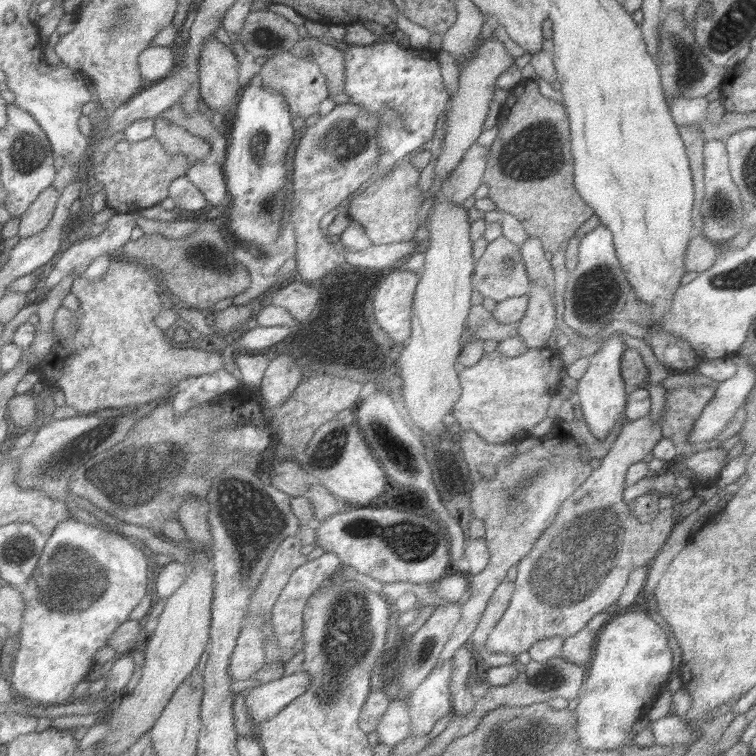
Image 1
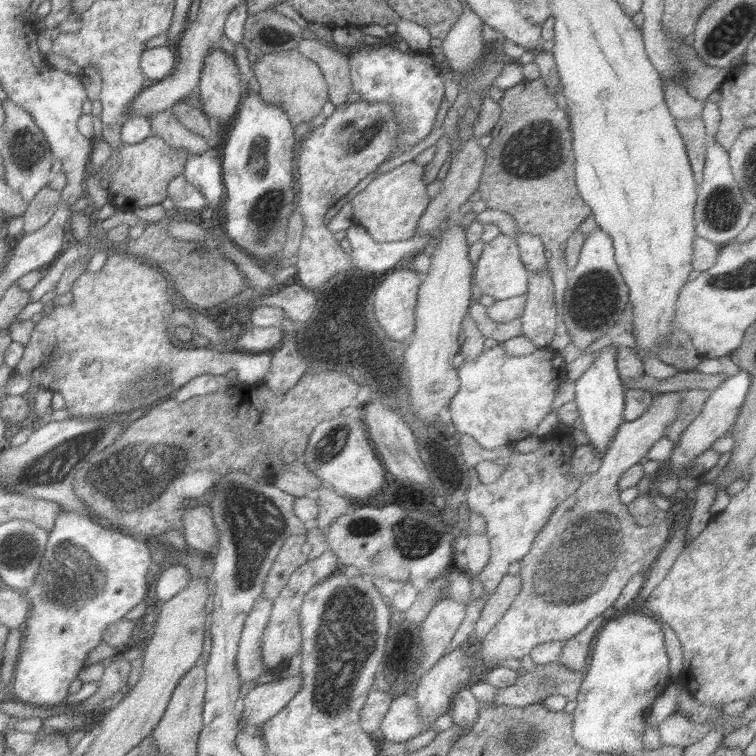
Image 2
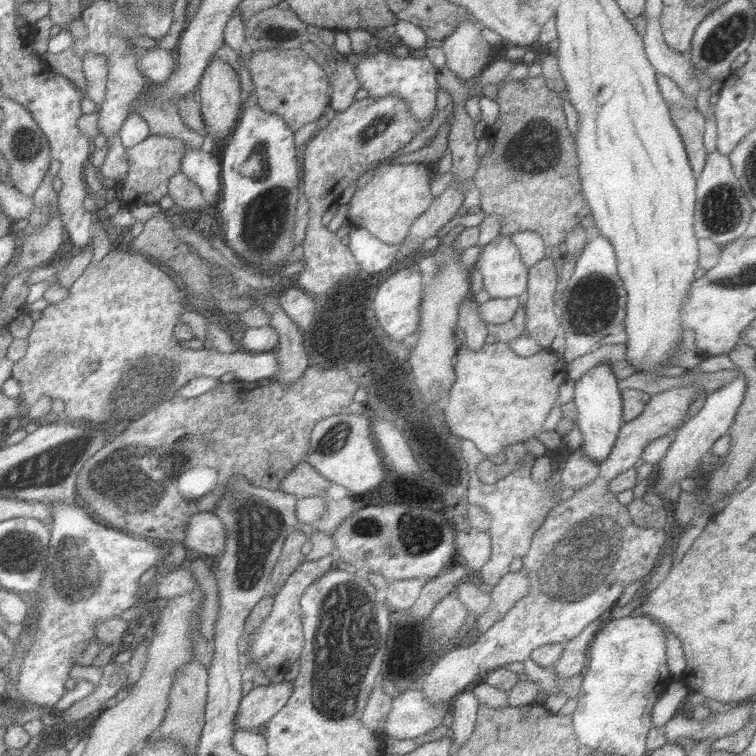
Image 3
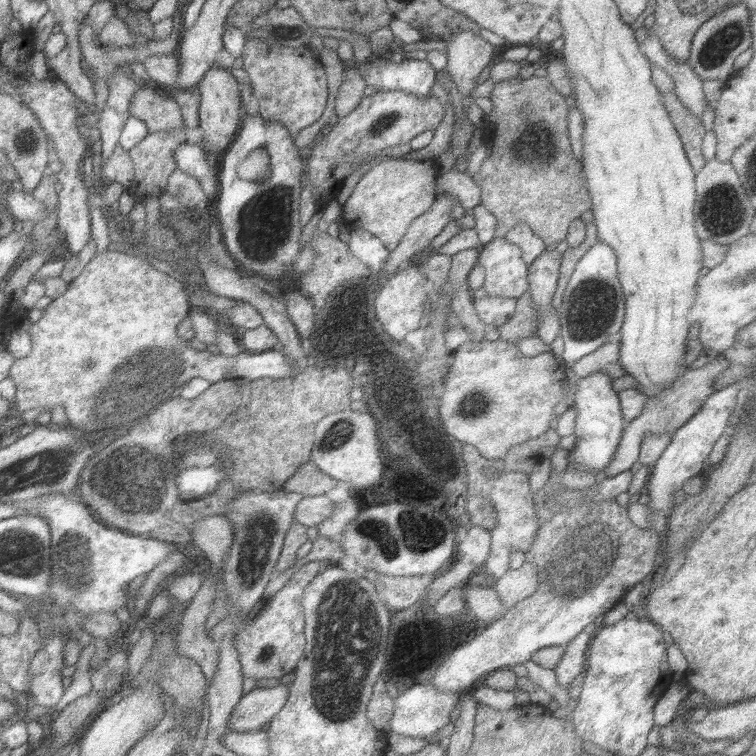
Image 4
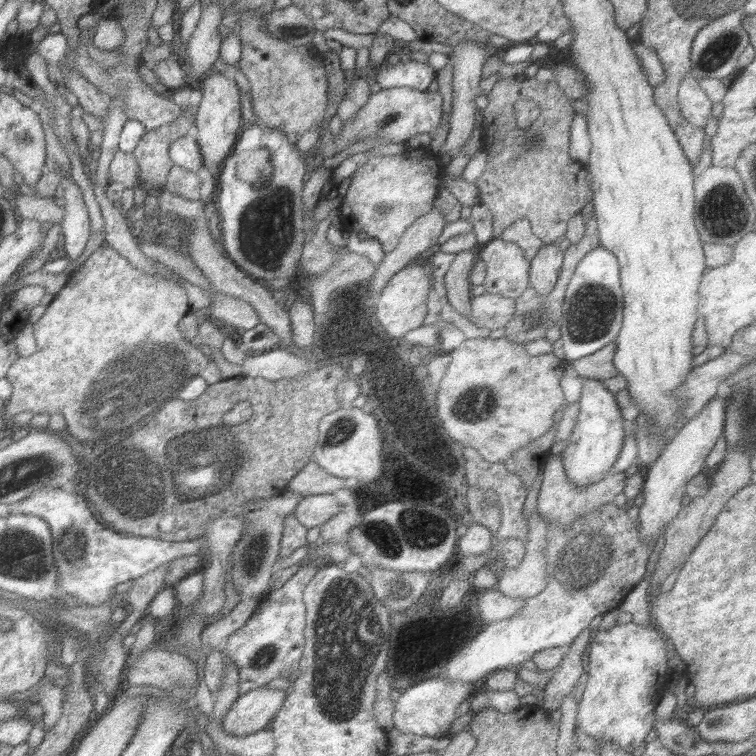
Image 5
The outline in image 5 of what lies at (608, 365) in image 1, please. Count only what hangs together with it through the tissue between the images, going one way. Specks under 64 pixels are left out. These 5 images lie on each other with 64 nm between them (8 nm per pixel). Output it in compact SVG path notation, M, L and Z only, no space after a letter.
M581 380L581 394L579 394L579 418L577 424L567 440L563 454L563 468L565 474L573 480L575 486L589 486L599 480L605 472L609 472L625 444L625 430L627 424L623 420L621 408L617 404L615 394L607 392L601 380Z

